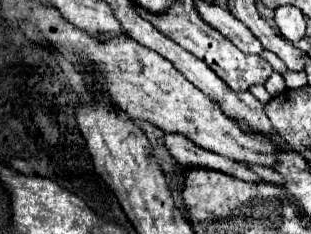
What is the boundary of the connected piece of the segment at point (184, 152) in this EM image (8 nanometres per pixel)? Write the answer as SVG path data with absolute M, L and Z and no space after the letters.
M167 132L165 134L165 146L181 166L205 166L205 168L211 168L211 170L231 174L231 176L235 176L239 180L251 180L251 182L261 180L261 176L257 176L247 166L241 166L239 162L223 158L223 156L219 156L215 152L203 150L197 144L193 144L191 140L187 140L183 134Z

